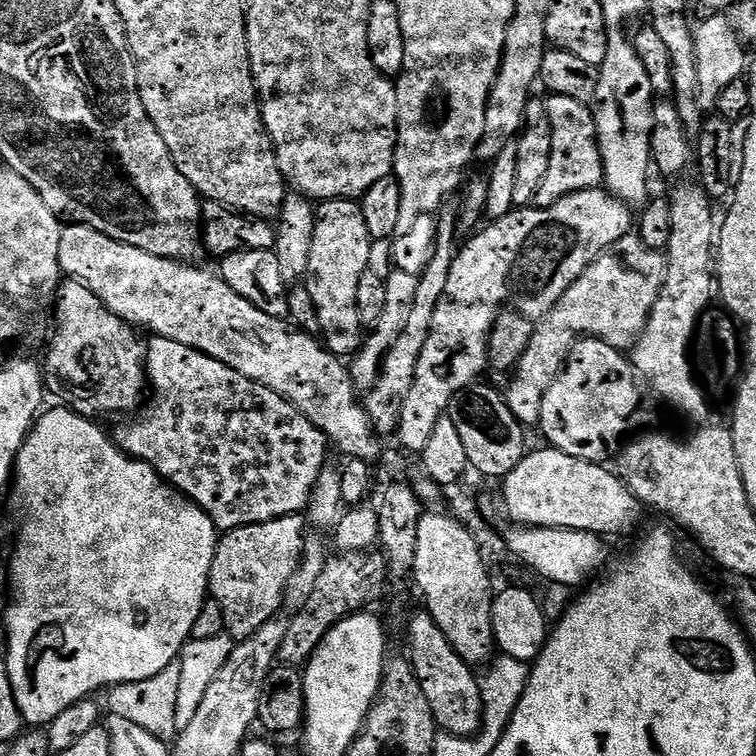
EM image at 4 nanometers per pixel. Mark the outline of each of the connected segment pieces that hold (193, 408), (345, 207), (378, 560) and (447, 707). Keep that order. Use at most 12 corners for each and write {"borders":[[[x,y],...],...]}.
{"borders":[[[168,336],[116,445],[221,533],[303,513],[328,435]],[[355,199],[317,207],[306,287],[322,343],[355,356],[372,243]],[[380,550],[329,555],[288,620],[279,663],[304,666],[324,635],[388,588]],[[431,614],[406,624],[412,668],[440,732],[484,721],[473,665]]]}

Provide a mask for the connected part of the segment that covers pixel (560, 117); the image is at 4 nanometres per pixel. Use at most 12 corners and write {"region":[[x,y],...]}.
{"region":[[546,103],[554,142],[534,201],[549,208],[604,184],[593,109]]}

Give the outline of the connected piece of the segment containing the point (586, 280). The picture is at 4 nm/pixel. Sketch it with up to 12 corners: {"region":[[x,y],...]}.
{"region":[[639,235],[611,244],[535,325],[506,387],[539,425],[578,338],[628,350],[668,271]]}

